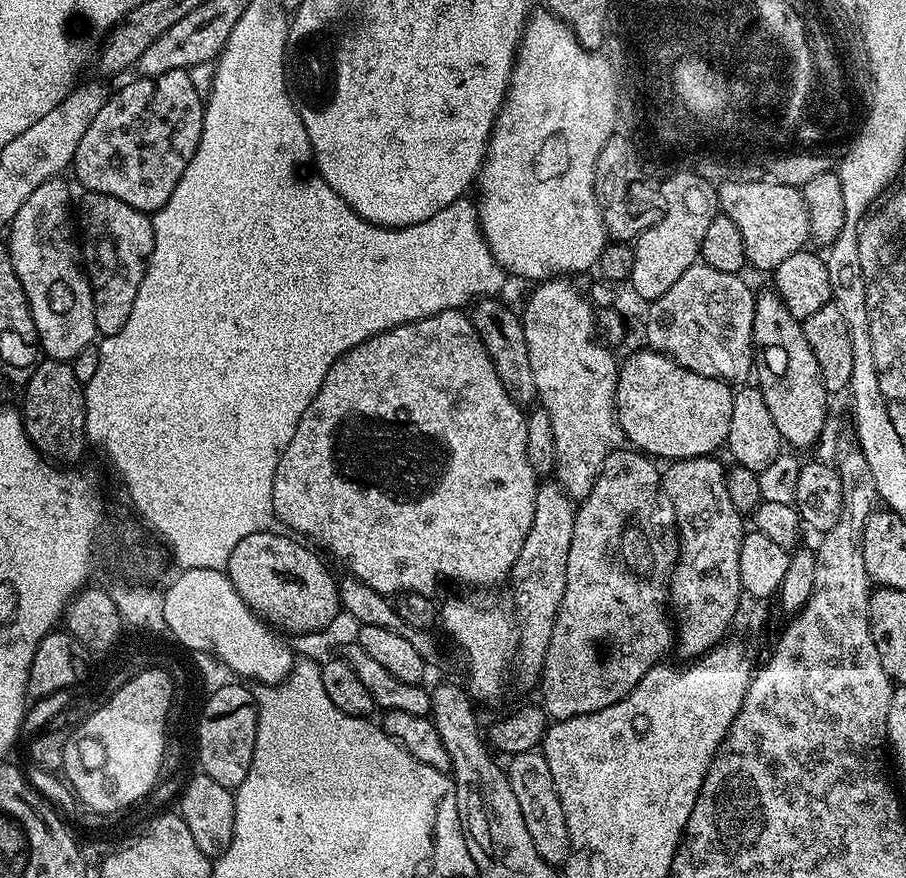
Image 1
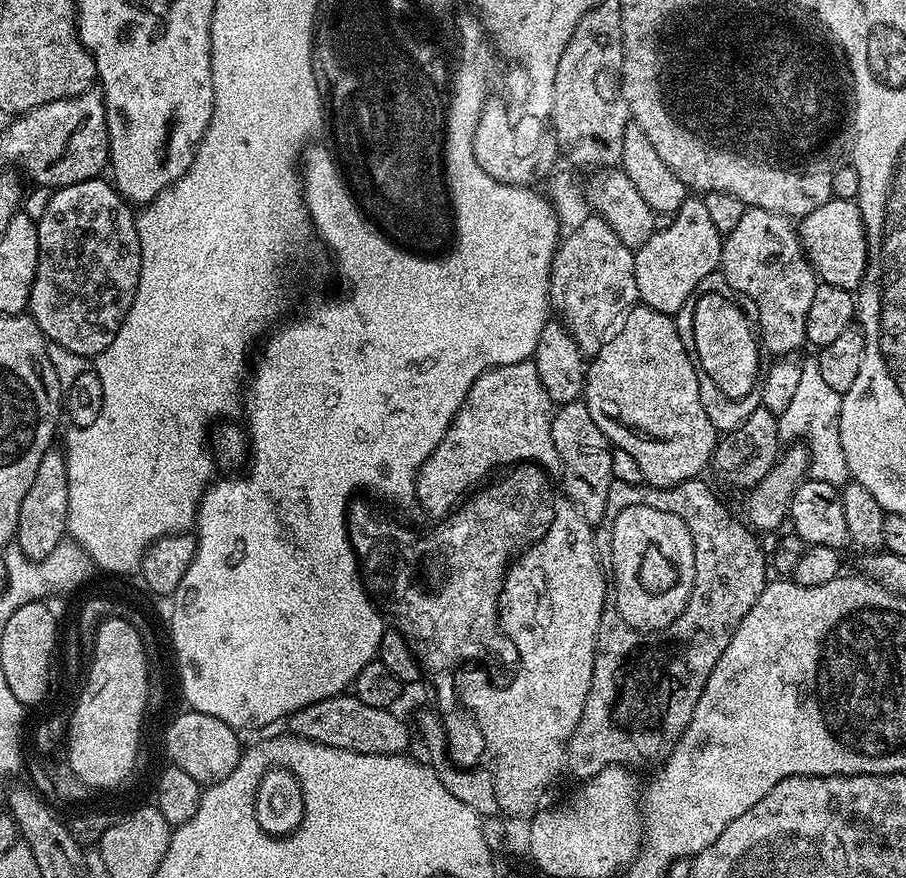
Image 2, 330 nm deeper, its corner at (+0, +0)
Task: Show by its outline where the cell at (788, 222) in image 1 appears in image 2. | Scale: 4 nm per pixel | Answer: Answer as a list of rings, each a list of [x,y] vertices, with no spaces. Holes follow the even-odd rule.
[[[827,200],[818,210],[803,216],[798,224],[798,235],[805,256],[823,283],[851,293],[859,289],[868,261],[868,243],[860,206],[855,200]]]

